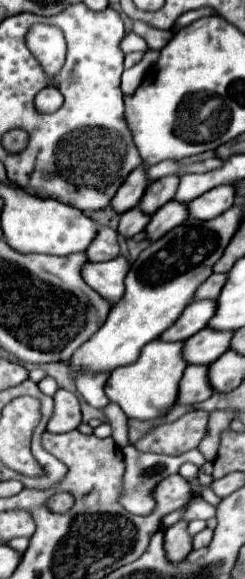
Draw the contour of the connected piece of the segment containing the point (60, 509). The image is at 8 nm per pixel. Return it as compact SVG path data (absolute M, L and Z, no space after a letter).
M56 493L56 495L52 495L48 501L46 501L46 507L52 511L56 511L56 513L66 513L70 507L74 505L74 497L70 495L70 493Z

